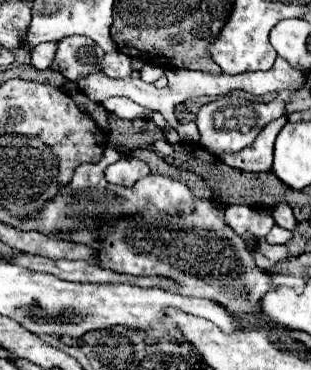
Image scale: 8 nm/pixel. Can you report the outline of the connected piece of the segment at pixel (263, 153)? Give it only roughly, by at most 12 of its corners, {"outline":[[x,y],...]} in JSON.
{"outline":[[289,115],[271,121],[257,141],[223,163],[241,171],[269,171],[273,145]]}

